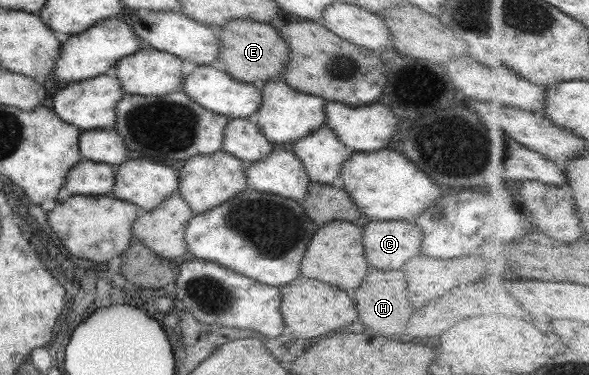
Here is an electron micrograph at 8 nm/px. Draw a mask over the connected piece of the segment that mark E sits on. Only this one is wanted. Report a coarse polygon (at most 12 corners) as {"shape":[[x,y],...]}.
{"shape":[[233,19],[217,31],[232,79],[281,77],[290,49],[270,24]]}

